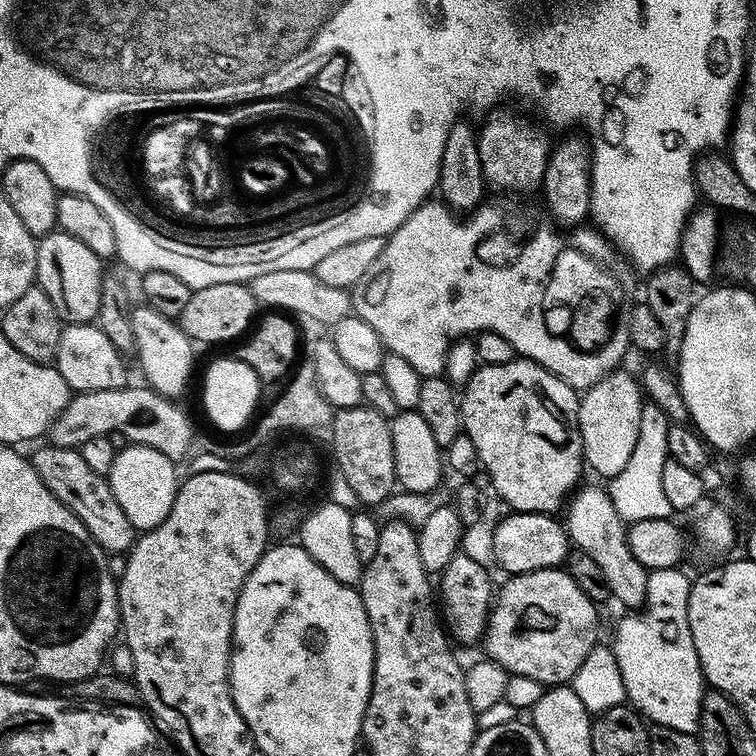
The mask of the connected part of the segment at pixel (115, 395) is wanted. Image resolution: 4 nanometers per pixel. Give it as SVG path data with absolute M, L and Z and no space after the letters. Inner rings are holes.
M125 386L118 390L81 392L69 399L67 406L50 429L51 443L57 448L79 449L90 438L108 436L114 430L126 434L132 444L141 444L162 453L168 460L184 462L192 448L192 420L176 405L175 399L161 396L152 388ZM181 460L181 461L180 461Z

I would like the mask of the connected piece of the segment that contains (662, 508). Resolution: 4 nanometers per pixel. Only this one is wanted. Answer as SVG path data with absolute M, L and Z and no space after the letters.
M647 401L639 414L638 439L634 451L620 474L613 477L608 484L615 508L627 523L640 520L660 519L669 517L673 511L666 499L662 487L662 467L670 458L668 455L668 431L671 423L658 405Z

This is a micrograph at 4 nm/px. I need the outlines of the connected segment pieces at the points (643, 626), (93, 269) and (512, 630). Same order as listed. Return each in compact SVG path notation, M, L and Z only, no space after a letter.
M679 567L649 571L647 598L642 610L624 614L610 647L621 672L625 697L641 717L674 731L695 733L706 693L704 672L694 650L686 606L690 602L692 580Z
M53 230L37 241L37 285L69 323L85 324L97 319L104 279L102 266L103 261L84 242L66 231Z
M543 568L533 572L521 572L507 577L504 585L499 585L494 596L494 603L488 615L486 643L487 659L500 664L513 676L534 678L545 686L564 686L572 682L579 667L585 662L593 647L598 644L596 638L597 605L574 582L566 570Z

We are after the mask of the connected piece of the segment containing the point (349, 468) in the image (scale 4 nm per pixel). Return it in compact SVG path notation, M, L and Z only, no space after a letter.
M362 403L333 411L330 425L332 454L340 467L337 468L339 475L350 484L357 501L364 506L380 506L398 488L394 470L394 438L390 434L389 417L384 417L376 408L368 407L367 403Z

